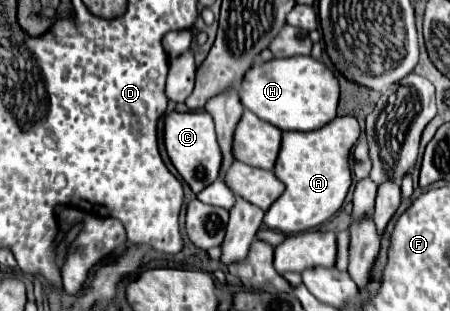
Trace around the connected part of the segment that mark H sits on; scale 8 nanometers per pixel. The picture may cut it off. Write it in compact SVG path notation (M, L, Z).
M287 57L287 59L271 59L261 63L259 67L251 67L247 77L241 83L241 103L245 109L253 111L259 119L269 121L281 131L315 131L337 117L337 101L339 101L339 81L331 69L327 69L321 61L313 57Z

